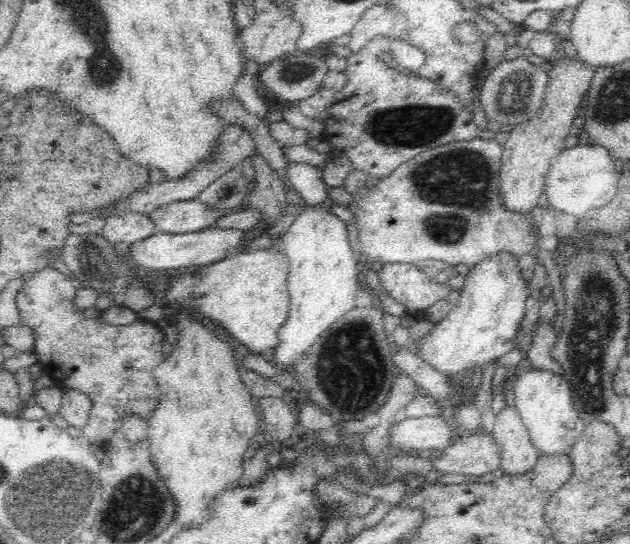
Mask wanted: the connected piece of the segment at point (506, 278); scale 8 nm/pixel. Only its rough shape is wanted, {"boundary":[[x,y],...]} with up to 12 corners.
{"boundary":[[512,254],[470,268],[414,354],[452,378],[514,348],[528,287]]}

